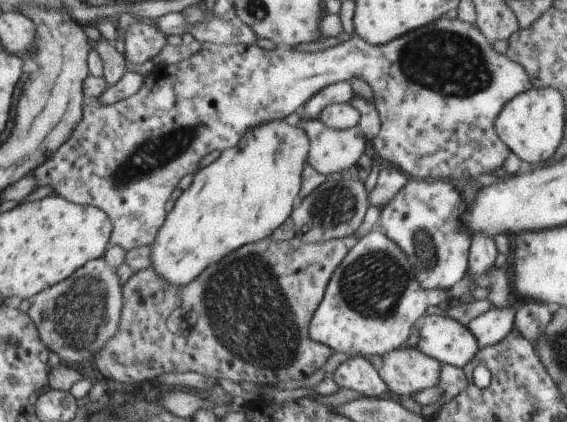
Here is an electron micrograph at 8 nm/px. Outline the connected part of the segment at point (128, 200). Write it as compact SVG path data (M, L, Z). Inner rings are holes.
M437 19L437 23L430 23L428 26L420 27L419 30L410 31L408 34L402 35L400 38L394 39L385 45L373 45L367 43L364 39L354 35L348 41L339 43L334 47L326 48L323 51L311 53L311 51L297 51L296 48L279 47L274 51L269 51L263 47L253 45L245 45L238 43L237 45L217 45L211 42L202 42L202 49L188 59L177 64L156 67L150 74L145 76L145 81L141 85L141 89L137 91L137 95L128 97L109 105L101 105L96 98L83 99L83 119L81 123L77 123L77 127L73 129L71 137L65 141L59 150L55 151L43 165L32 171L35 181L39 187L47 187L48 184L53 187L53 194L63 197L73 203L81 205L93 205L107 212L109 219L112 220L112 245L119 245L125 251L137 249L145 245L151 245L156 242L157 235L161 233L161 226L165 225L165 219L169 217L169 211L173 211L173 195L177 195L177 187L181 185L181 179L185 175L195 174L196 169L206 155L213 151L223 152L229 148L234 148L241 142L241 137L245 135L245 131L259 125L259 123L269 123L269 121L284 120L287 115L291 115L294 111L300 111L301 108L316 93L324 90L327 86L334 83L350 80L351 78L362 79L369 83L373 89L373 100L377 111L380 111L380 118L384 120L381 133L369 142L370 153L376 154L379 159L383 159L385 163L389 163L391 167L397 167L405 172L409 179L419 180L450 180L463 179L467 181L467 177L475 175L479 177L482 174L491 174L497 168L503 167L503 161L508 159L511 153L509 147L499 139L494 128L497 115L507 101L511 101L515 95L523 93L532 87L532 80L529 79L528 72L525 71L521 64L515 63L506 55L499 55L491 42L475 24L467 23L456 19Z

